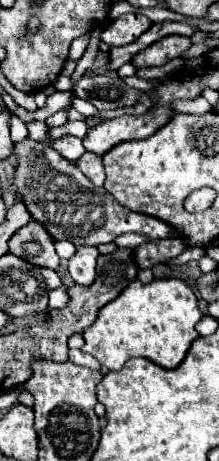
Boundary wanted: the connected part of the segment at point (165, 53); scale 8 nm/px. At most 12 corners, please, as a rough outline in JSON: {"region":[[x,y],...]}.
{"region":[[170,35],[156,41],[132,63],[156,67],[180,57],[192,45],[190,37]]}

